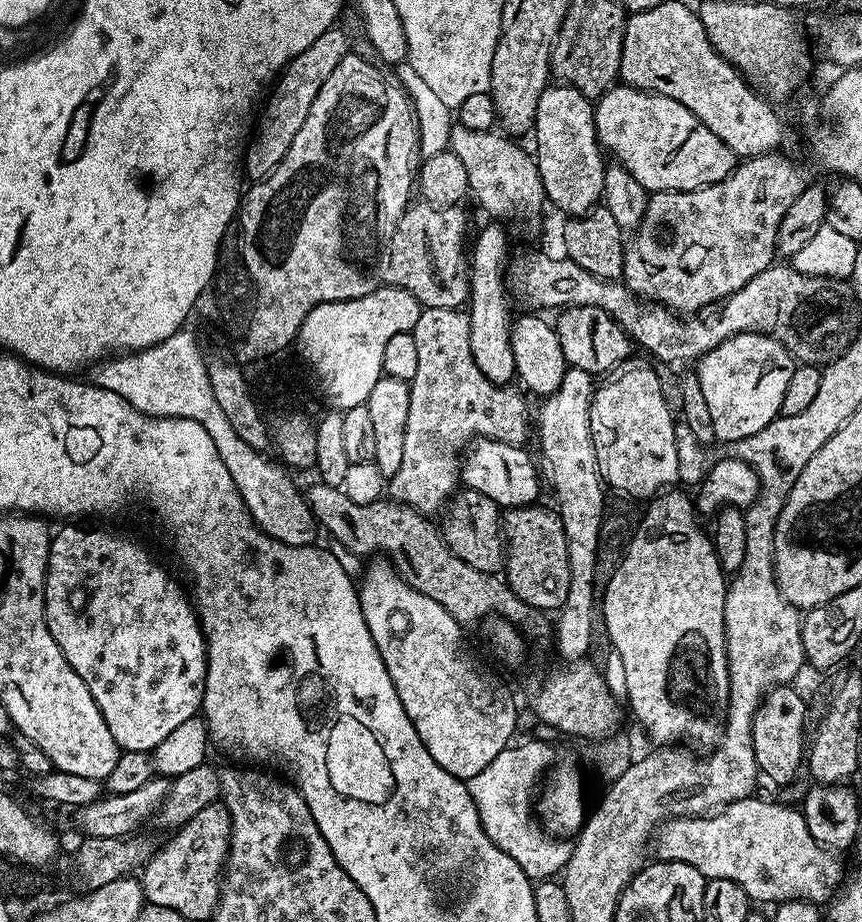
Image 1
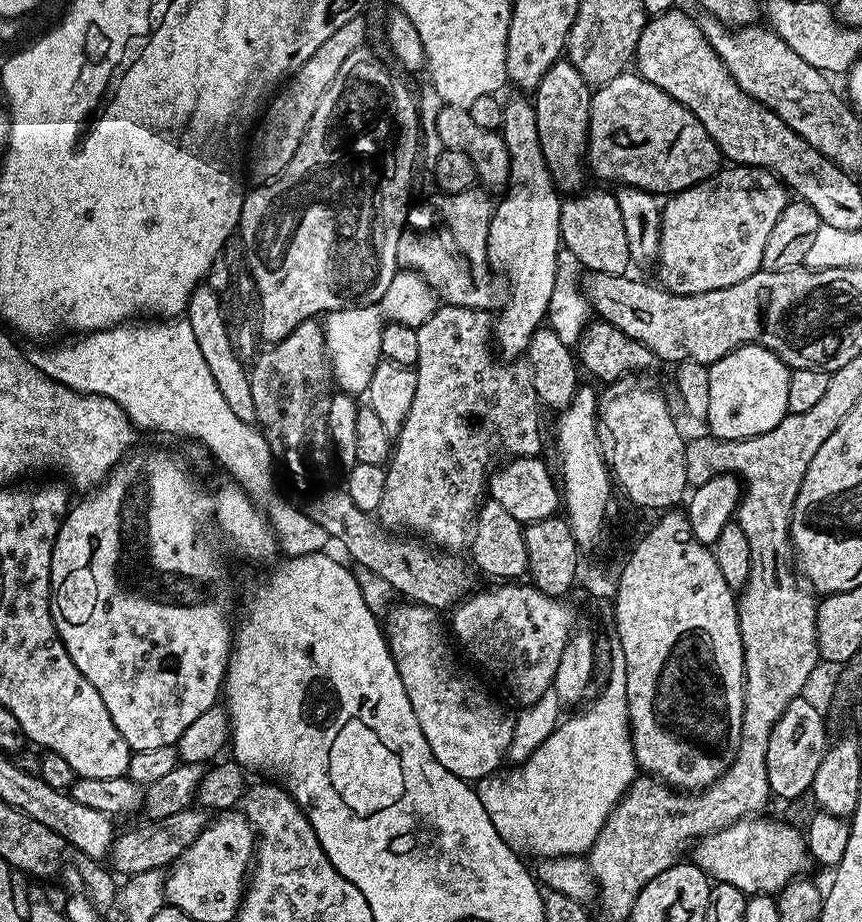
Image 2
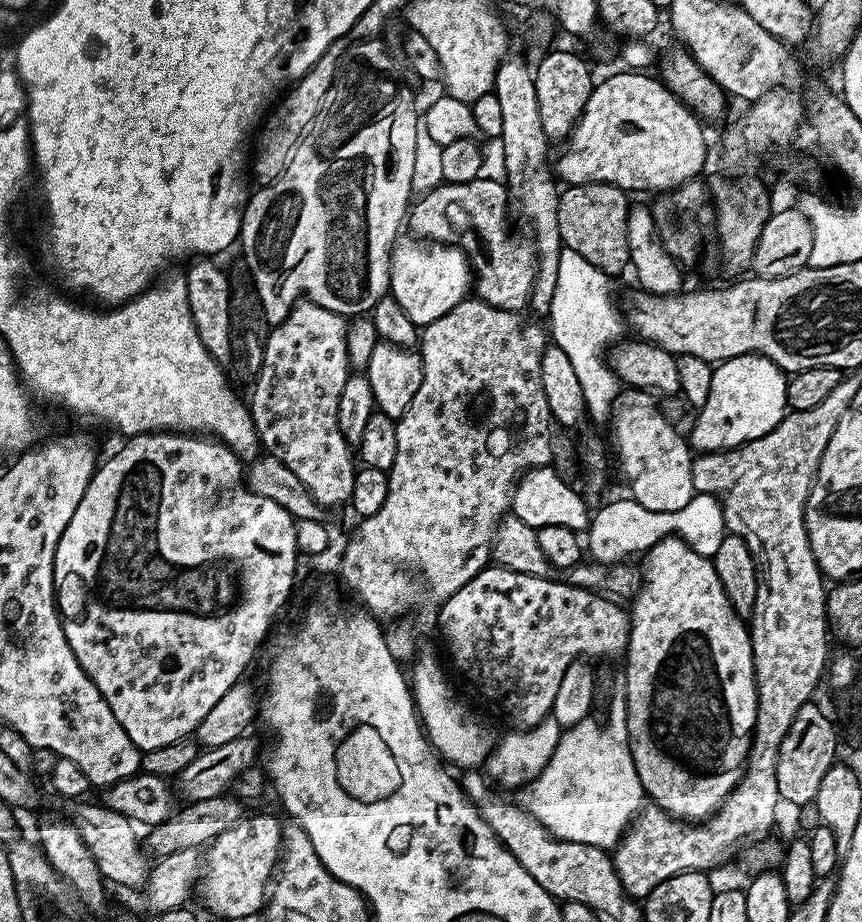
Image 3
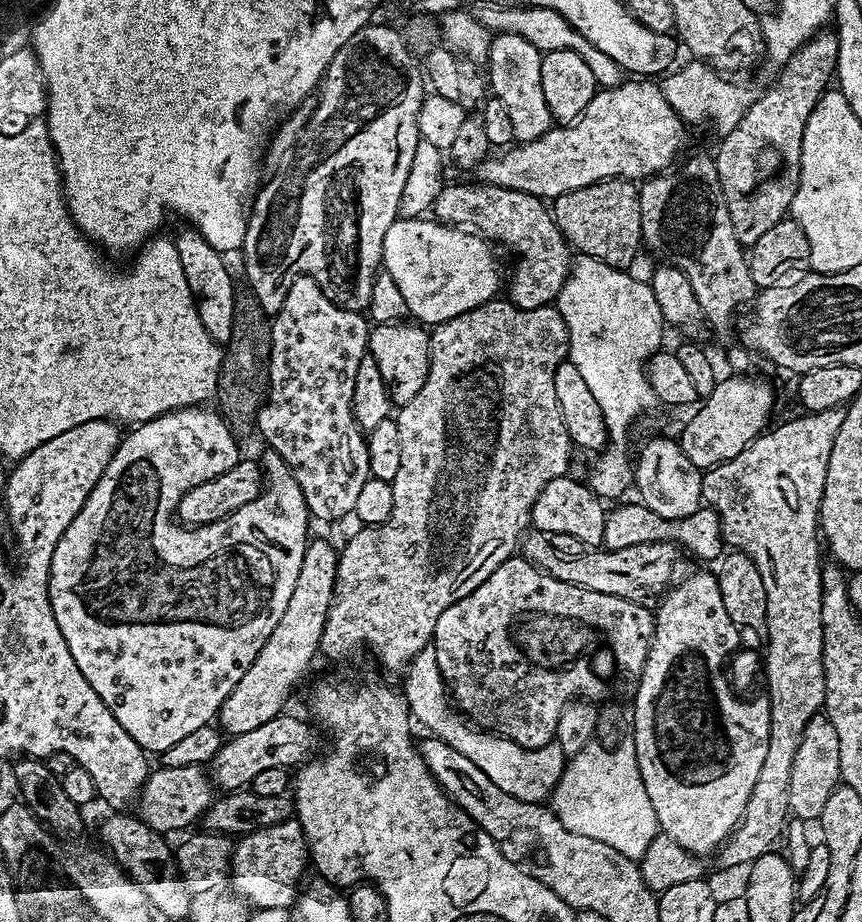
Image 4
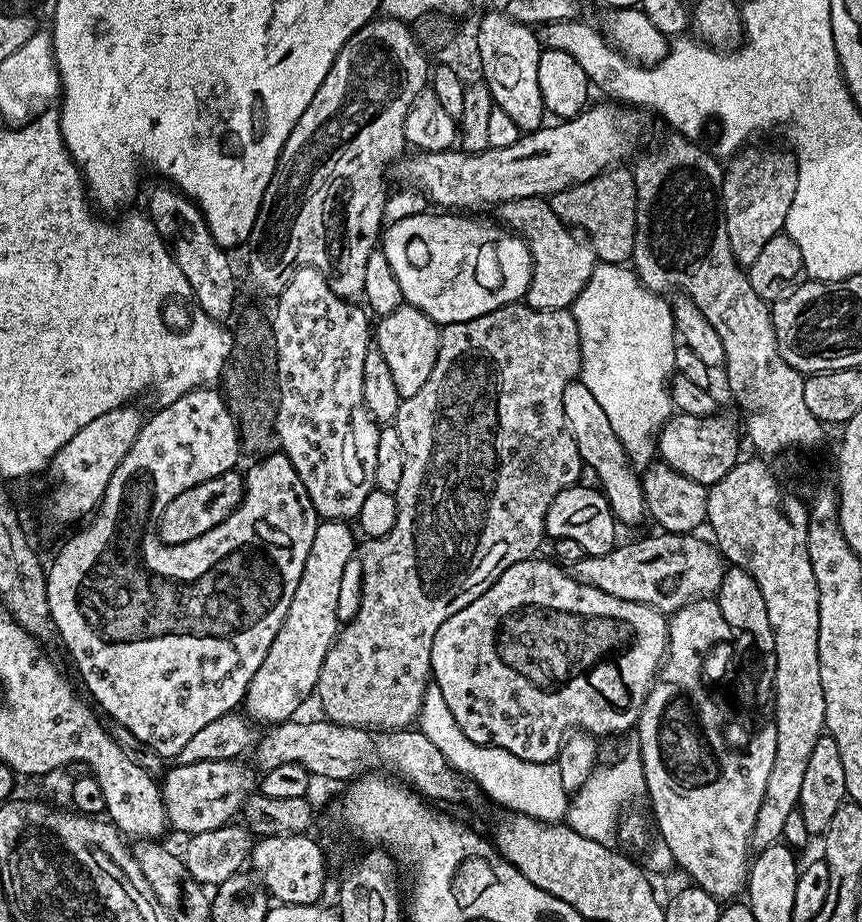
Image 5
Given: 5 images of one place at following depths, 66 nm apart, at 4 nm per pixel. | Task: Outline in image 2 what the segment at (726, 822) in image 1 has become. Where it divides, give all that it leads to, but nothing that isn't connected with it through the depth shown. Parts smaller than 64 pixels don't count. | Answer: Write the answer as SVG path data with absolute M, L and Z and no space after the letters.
M745 818L743 820L736 820L733 824L729 824L726 828L719 828L716 832L707 836L701 836L695 841L691 859L701 868L704 873L713 881L729 884L730 886L738 886L738 890L742 890L746 894L779 894L791 880L797 879L801 875L800 872L804 868L804 863L809 863L810 857L808 855L808 844L804 841L804 832L801 829L796 829L792 824L783 824L780 820L760 820L764 818Z

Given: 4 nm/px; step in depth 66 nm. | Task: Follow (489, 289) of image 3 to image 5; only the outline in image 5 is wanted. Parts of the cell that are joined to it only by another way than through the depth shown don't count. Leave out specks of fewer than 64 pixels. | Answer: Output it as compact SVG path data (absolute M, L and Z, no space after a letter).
M536 198L507 200L502 206L502 212L504 212L503 223L519 230L530 241L534 271L526 302L531 308L571 309L578 294L582 294L586 282L590 282L592 272L598 263L598 257L592 251L591 243L574 234L573 229L557 216L551 203L542 203Z

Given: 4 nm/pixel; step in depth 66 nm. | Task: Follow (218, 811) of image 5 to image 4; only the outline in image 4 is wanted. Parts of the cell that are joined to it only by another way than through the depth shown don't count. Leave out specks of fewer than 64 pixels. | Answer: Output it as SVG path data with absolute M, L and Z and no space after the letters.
M198 764L174 768L160 766L157 769L157 772L156 769L149 771L147 780L140 788L139 819L143 820L144 825L153 832L161 834L176 832L179 828L188 828L195 820L197 823L214 799L214 785L209 773Z

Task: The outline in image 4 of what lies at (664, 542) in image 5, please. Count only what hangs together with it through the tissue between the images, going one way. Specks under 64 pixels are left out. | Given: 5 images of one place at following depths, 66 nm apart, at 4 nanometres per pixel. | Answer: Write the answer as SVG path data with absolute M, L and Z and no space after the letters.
M529 531L522 540L524 559L550 574L550 578L558 578L558 582L570 582L598 594L637 602L648 602L651 596L659 597L669 587L668 575L682 554L675 543L659 543L628 546L626 549L585 550L580 555L567 555L548 540L551 540L549 533Z

